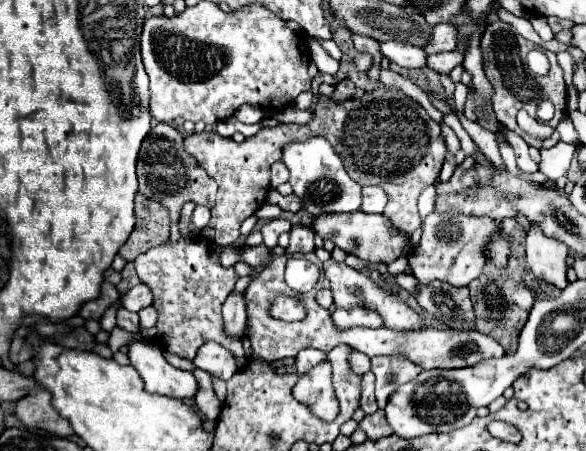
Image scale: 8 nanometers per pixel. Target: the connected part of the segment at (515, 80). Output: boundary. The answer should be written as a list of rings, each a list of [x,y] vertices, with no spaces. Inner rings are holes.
[[[496,20],[496,22],[492,22],[492,24],[486,26],[480,44],[482,44],[482,56],[484,56],[484,72],[486,72],[492,88],[494,88],[494,96],[492,96],[490,104],[492,104],[492,110],[494,110],[498,122],[502,122],[504,126],[508,126],[516,134],[520,134],[530,146],[536,146],[536,148],[552,148],[554,144],[558,144],[558,140],[560,140],[558,134],[552,134],[552,136],[548,136],[544,140],[530,140],[530,134],[526,134],[518,126],[518,122],[516,122],[518,110],[526,110],[532,118],[536,118],[536,106],[544,98],[552,100],[552,104],[556,106],[554,118],[546,122],[550,128],[556,128],[558,122],[566,116],[566,112],[568,112],[566,110],[566,86],[564,86],[562,68],[558,66],[556,54],[550,52],[550,50],[546,50],[546,48],[542,48],[542,46],[538,46],[538,44],[532,44],[532,42],[524,40],[510,24],[506,24],[502,20]],[[534,48],[540,50],[540,52],[544,52],[548,56],[548,60],[550,60],[550,72],[548,72],[548,76],[536,76],[526,66],[526,54],[530,50],[534,50]]]

